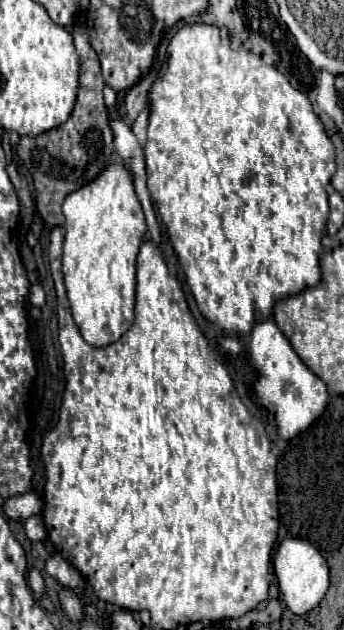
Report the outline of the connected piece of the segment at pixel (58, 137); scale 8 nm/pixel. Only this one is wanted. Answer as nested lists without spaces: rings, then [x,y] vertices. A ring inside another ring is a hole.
[[[77,21],[71,27],[75,49],[81,57],[81,73],[79,73],[79,95],[75,109],[71,117],[59,125],[57,129],[51,129],[47,133],[41,133],[37,137],[21,137],[17,147],[17,157],[27,167],[29,173],[33,173],[33,185],[35,185],[35,203],[45,219],[47,225],[63,225],[63,213],[61,205],[63,199],[77,191],[79,187],[91,183],[101,169],[109,163],[113,155],[113,133],[107,119],[107,107],[103,103],[103,87],[105,81],[101,77],[101,67],[97,53],[89,45],[87,25],[83,21]]]

